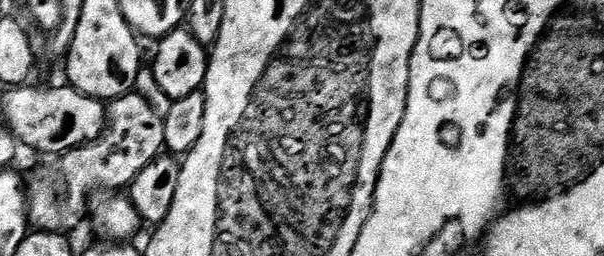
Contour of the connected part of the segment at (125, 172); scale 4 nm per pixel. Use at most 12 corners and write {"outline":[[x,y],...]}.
{"outline":[[110,102],[102,137],[26,186],[36,230],[66,234],[94,193],[123,191],[165,149],[164,114]]}

